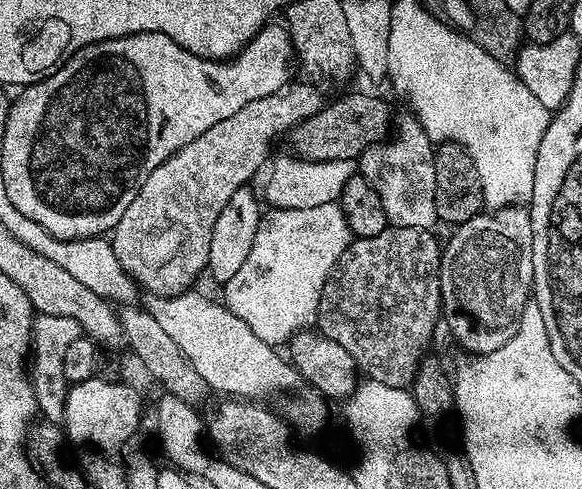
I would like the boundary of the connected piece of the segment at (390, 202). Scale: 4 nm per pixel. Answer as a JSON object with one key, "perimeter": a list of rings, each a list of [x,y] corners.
{"perimeter":[[[406,114],[401,121],[397,121],[394,133],[380,143],[371,146],[358,159],[358,172],[371,184],[375,192],[382,199],[382,208],[386,208],[389,223],[402,228],[418,228],[431,231],[437,225],[436,217],[436,168],[434,144],[428,133],[422,128],[415,115]]]}

